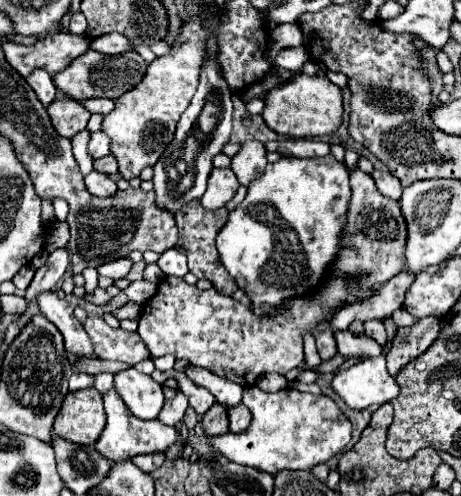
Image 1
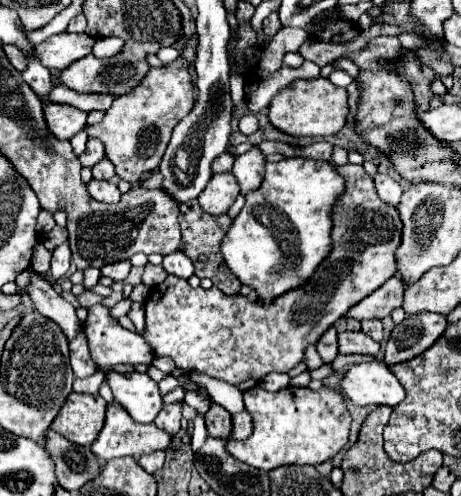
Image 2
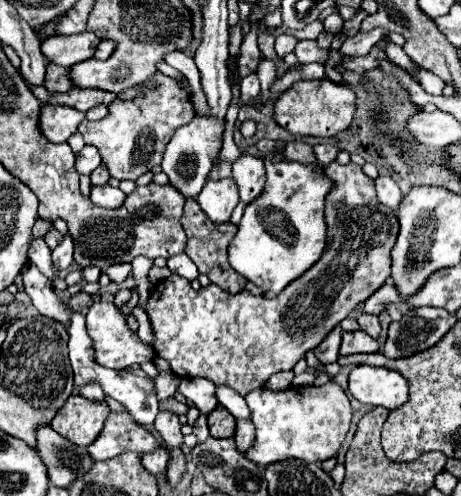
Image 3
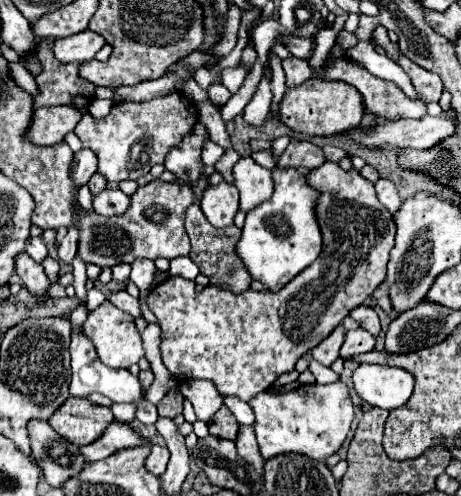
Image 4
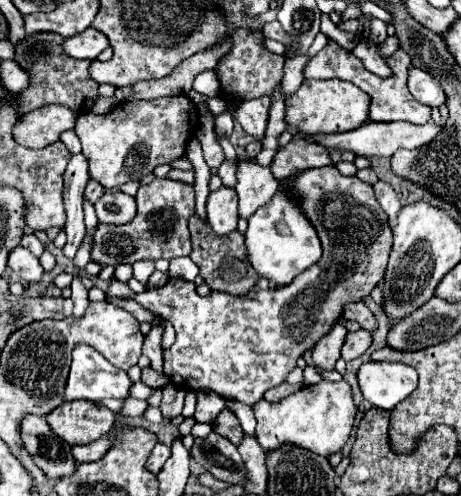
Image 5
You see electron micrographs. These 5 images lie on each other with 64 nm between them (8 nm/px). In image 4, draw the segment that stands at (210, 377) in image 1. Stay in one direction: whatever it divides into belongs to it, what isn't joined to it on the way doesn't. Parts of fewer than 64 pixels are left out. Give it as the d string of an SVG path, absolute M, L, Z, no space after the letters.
M224 398L224 404L234 412L236 420L242 426L252 426L254 424L254 412L252 412L252 408L246 402L236 400L236 398Z

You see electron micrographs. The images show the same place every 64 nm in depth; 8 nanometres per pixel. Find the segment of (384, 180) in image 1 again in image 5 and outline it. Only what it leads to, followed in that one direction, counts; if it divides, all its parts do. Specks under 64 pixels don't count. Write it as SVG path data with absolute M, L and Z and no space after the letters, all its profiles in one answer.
M378 180L378 182L374 184L374 194L376 194L376 200L378 200L378 204L382 206L382 210L388 214L388 218L394 220L394 218L398 216L398 212L400 212L402 206L400 206L400 200L398 200L398 196L394 194L392 186Z

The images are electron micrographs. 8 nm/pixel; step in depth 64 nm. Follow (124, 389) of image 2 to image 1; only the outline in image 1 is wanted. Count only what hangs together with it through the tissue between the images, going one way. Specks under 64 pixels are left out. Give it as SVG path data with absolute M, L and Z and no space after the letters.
M128 368L114 376L114 390L124 400L126 408L140 420L154 420L162 410L162 386L136 368Z

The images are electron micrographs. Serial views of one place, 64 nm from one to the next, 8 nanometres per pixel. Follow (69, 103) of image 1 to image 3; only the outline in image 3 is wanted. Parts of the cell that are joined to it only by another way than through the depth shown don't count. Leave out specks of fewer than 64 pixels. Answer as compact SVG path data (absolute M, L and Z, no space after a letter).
M42 104L40 110L40 132L50 142L66 142L68 136L72 136L84 118L82 112L70 106L60 104Z

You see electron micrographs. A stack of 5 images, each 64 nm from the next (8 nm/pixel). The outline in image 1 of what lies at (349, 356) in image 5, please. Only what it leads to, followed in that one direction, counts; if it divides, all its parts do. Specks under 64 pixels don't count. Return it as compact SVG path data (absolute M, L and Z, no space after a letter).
M338 330L334 332L336 342L338 342L338 352L342 356L358 356L358 358L370 358L370 356L380 356L382 346L376 344L366 334L352 334L350 330Z

